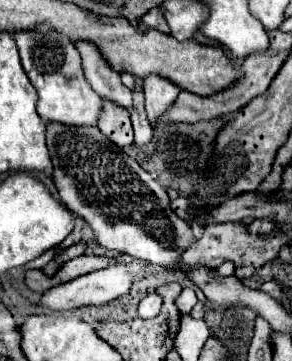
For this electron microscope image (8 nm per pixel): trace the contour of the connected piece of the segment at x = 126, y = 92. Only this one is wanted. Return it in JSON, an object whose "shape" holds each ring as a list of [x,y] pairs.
{"shape":[[[79,40],[77,50],[81,54],[83,72],[85,72],[85,78],[87,78],[89,86],[103,100],[115,102],[131,114],[133,112],[133,92],[127,86],[123,86],[121,76],[117,72],[113,72],[109,68],[109,64],[103,64],[103,56],[97,54],[93,44],[85,44],[83,40]]]}

